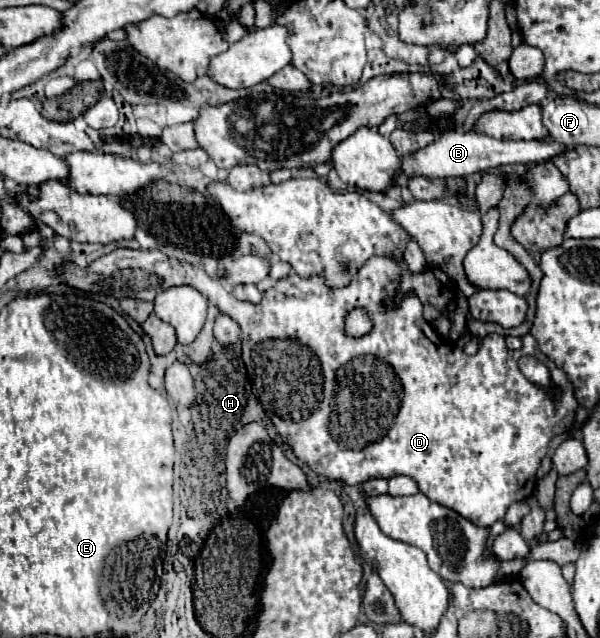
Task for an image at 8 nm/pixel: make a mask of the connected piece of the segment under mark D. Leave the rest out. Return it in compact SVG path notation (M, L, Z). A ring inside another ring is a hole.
M117 248L87 268L79 268L77 264L67 266L65 276L69 286L85 292L139 300L153 300L157 290L171 286L195 286L209 302L241 326L243 362L255 396L275 424L281 440L287 442L293 454L307 462L313 472L345 484L405 474L419 484L427 498L455 510L477 526L491 526L505 516L513 502L525 500L535 492L535 474L547 454L549 440L567 432L575 420L577 400L573 384L567 374L539 350L531 334L523 336L521 350L509 350L503 336L489 334L480 343L479 352L467 356L459 346L445 346L445 340L431 330L417 298L405 298L399 306L381 308L381 300L391 294L391 286L395 286L395 262L383 256L369 258L343 288L327 286L325 278L317 274L309 278L289 274L269 288L259 304L239 302L221 282L209 278L203 268L169 258L161 250L143 252ZM355 308L363 308L373 322L369 334L361 338L345 334L345 316ZM265 340L279 340L279 346L261 346ZM523 356L539 358L551 370L555 386L563 390L559 398L549 400L541 388L527 382L517 366Z

